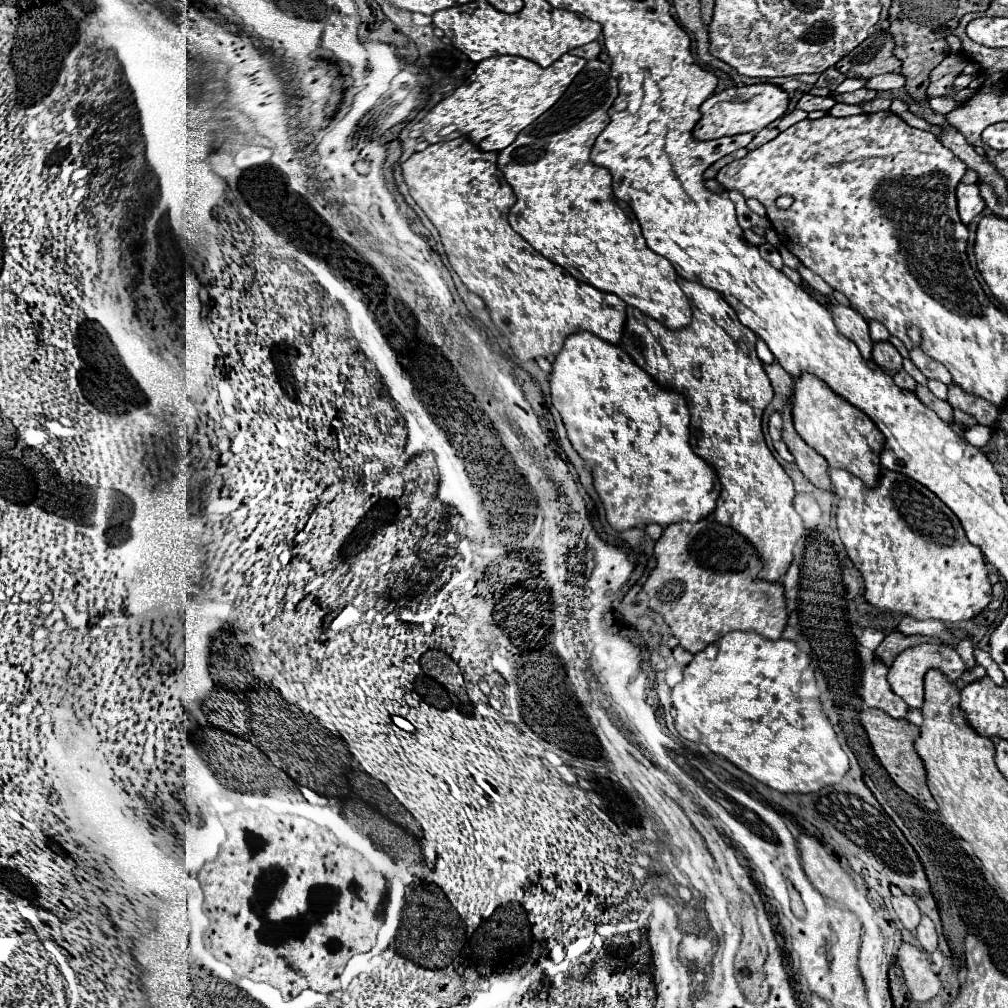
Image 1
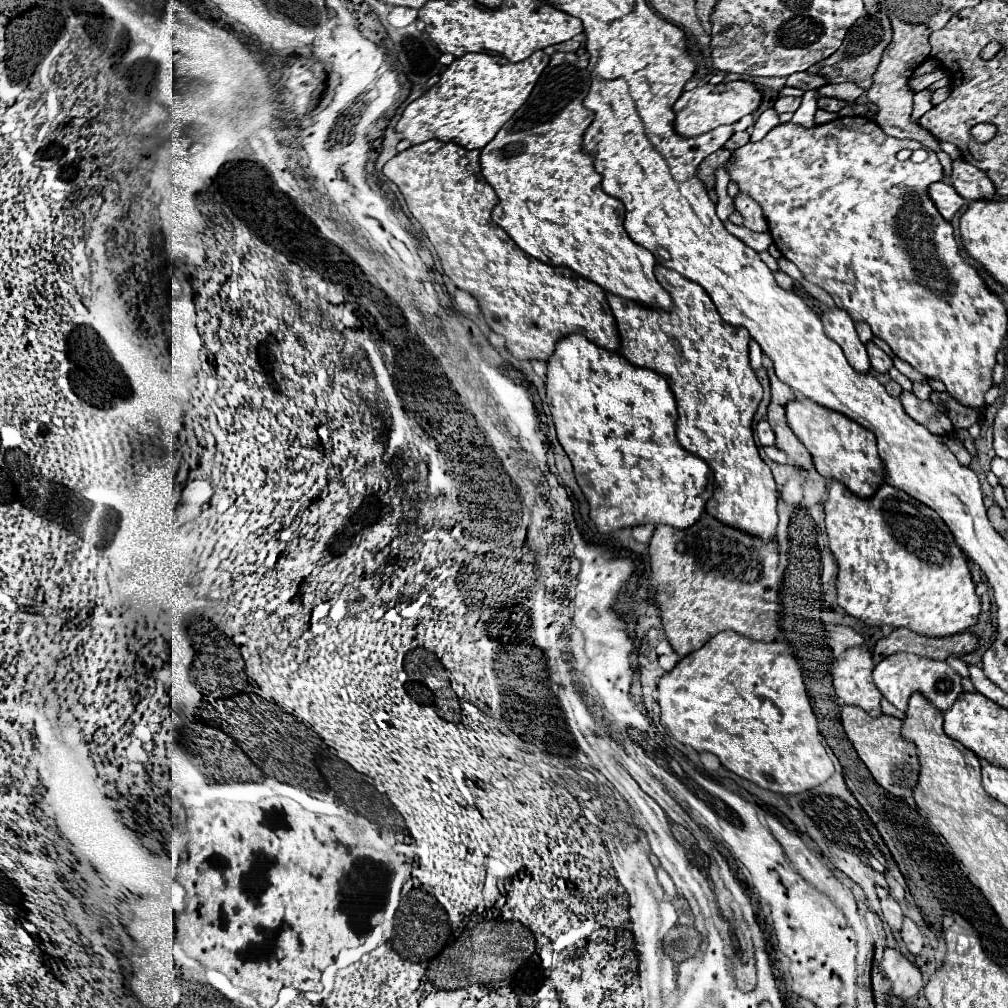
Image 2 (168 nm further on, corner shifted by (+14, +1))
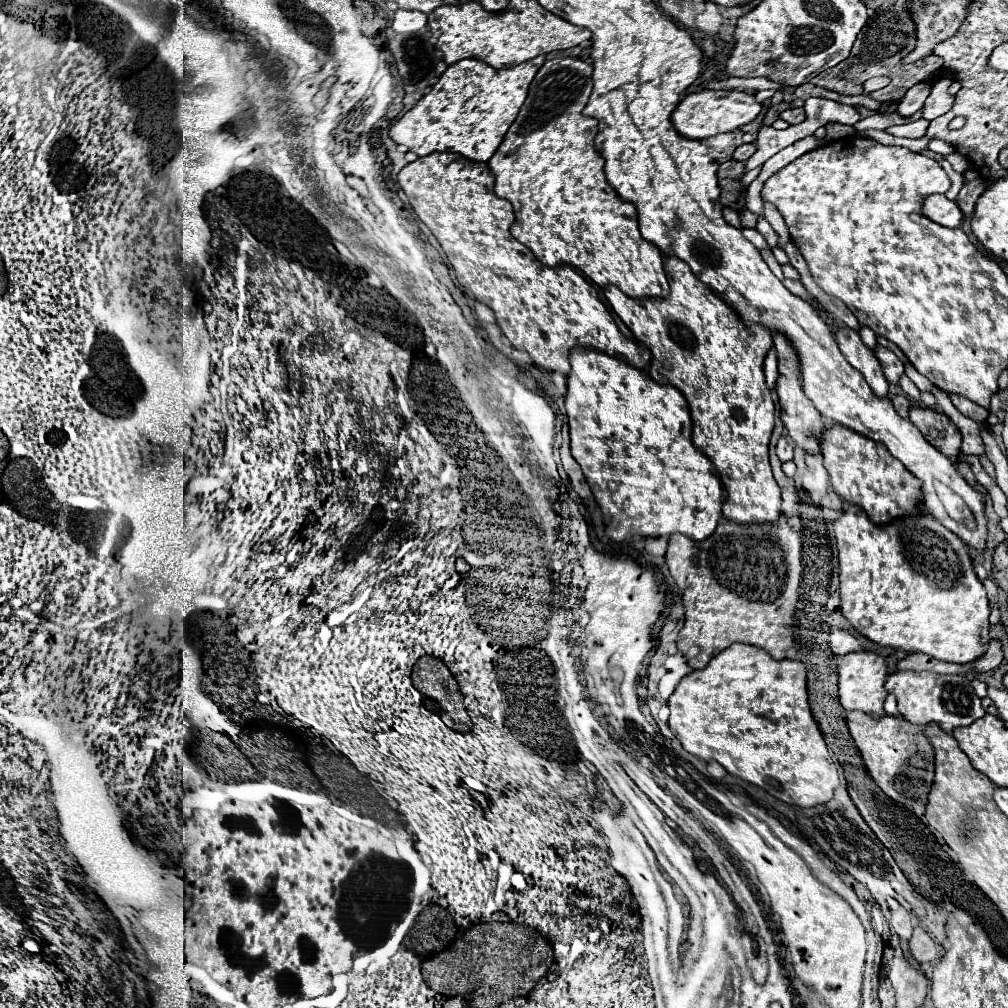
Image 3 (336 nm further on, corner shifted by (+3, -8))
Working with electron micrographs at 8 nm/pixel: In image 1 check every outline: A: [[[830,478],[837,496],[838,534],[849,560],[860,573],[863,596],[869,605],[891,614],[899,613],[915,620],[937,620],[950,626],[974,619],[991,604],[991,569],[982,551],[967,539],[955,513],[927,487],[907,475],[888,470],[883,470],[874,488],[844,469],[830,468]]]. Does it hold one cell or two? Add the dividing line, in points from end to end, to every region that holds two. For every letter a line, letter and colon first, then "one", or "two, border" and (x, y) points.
A: one

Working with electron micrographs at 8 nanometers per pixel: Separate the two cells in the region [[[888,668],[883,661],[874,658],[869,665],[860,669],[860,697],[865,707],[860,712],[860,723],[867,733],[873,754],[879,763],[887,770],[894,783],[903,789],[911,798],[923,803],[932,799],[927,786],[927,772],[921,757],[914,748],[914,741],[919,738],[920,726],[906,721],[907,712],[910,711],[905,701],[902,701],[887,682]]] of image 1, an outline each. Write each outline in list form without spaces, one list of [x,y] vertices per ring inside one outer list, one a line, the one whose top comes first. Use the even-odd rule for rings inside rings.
[[[876,657],[869,665],[861,667],[860,697],[865,707],[881,709],[894,719],[906,718],[910,707],[891,689],[887,674],[887,665]]]
[[[863,707],[860,712],[860,723],[867,733],[873,754],[879,763],[887,770],[894,783],[903,789],[911,798],[923,803],[932,799],[931,792],[927,786],[927,772],[921,757],[914,748],[914,741],[919,738],[920,726],[915,726],[906,718],[894,719],[881,709]]]

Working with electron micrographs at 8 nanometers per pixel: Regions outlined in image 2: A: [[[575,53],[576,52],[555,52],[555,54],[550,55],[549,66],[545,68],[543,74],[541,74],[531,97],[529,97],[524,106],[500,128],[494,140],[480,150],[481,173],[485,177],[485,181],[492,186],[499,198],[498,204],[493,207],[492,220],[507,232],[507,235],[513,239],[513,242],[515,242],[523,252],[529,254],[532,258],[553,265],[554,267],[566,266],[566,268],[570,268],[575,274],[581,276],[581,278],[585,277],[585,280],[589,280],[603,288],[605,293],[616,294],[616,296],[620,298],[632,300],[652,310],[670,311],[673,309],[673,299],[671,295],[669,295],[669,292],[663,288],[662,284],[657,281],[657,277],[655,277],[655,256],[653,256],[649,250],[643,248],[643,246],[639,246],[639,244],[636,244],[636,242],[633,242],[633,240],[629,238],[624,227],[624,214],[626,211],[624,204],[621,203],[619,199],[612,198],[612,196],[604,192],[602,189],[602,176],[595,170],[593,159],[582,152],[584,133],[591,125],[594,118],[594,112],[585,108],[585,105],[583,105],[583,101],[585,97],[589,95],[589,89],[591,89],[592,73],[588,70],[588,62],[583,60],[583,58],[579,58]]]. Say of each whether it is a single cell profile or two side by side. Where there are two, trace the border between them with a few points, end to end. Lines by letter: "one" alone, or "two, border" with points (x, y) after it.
A: one

